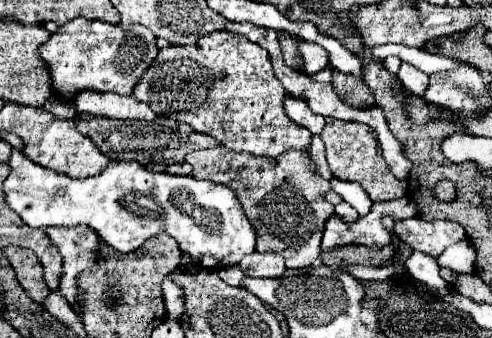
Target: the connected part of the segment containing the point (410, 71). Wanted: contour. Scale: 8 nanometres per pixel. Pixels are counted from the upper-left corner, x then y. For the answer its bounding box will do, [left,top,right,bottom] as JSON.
[398,63,428,95]

